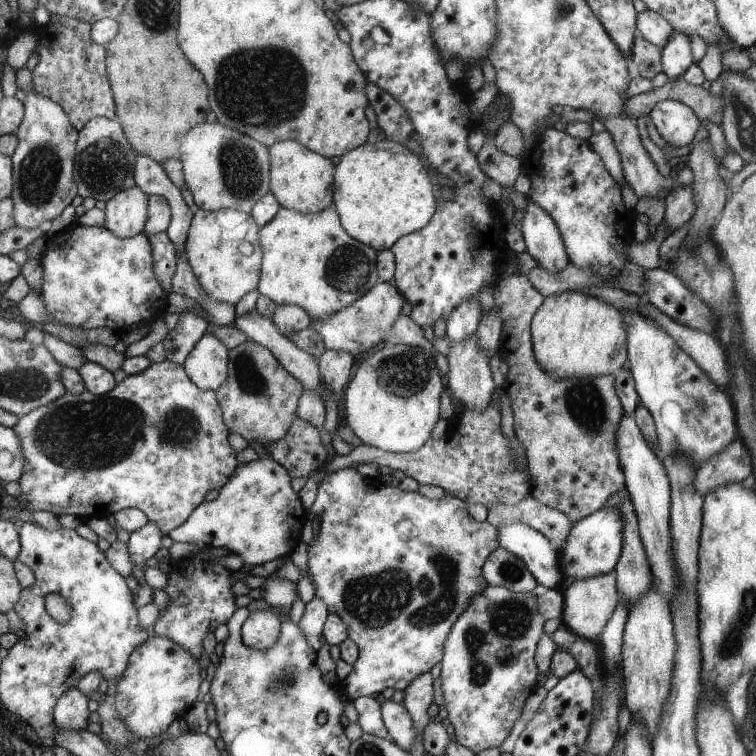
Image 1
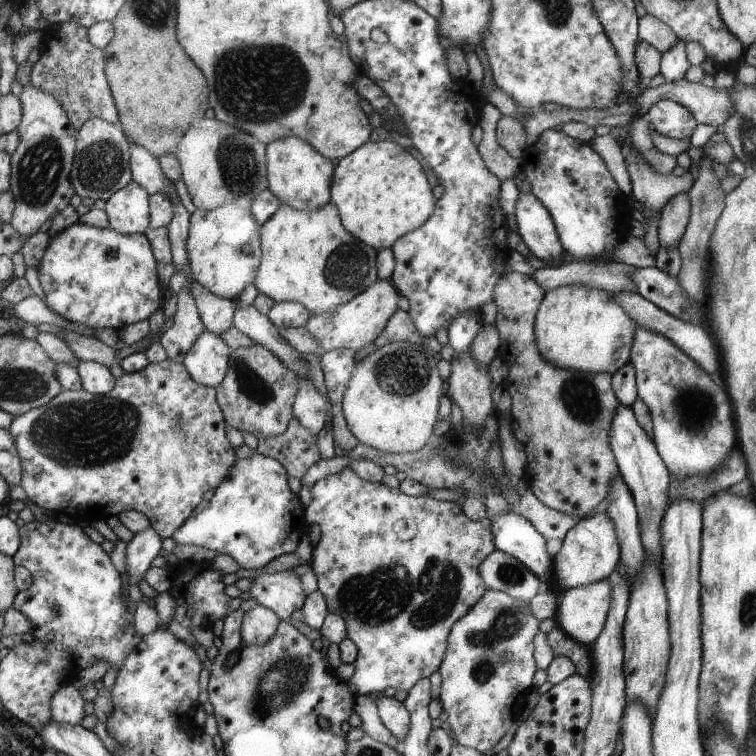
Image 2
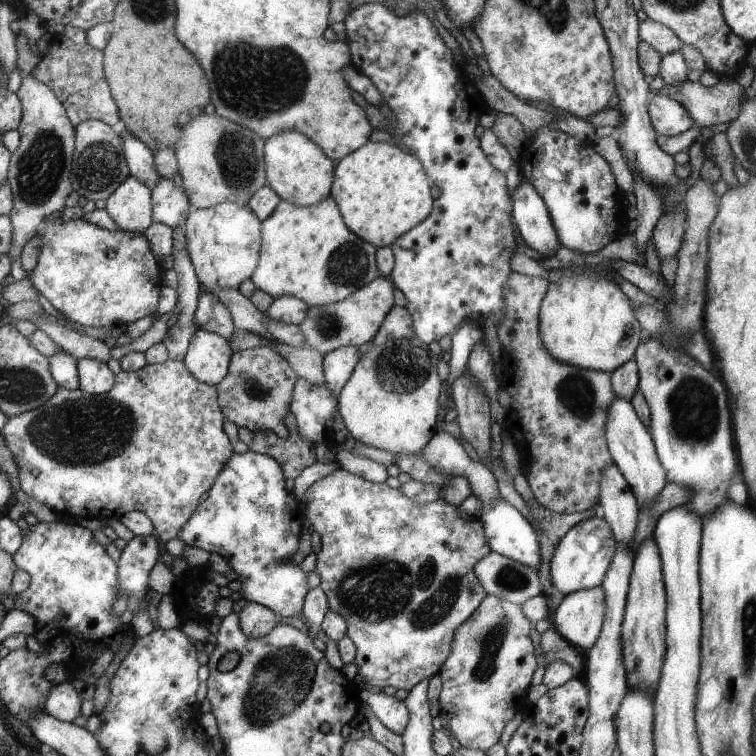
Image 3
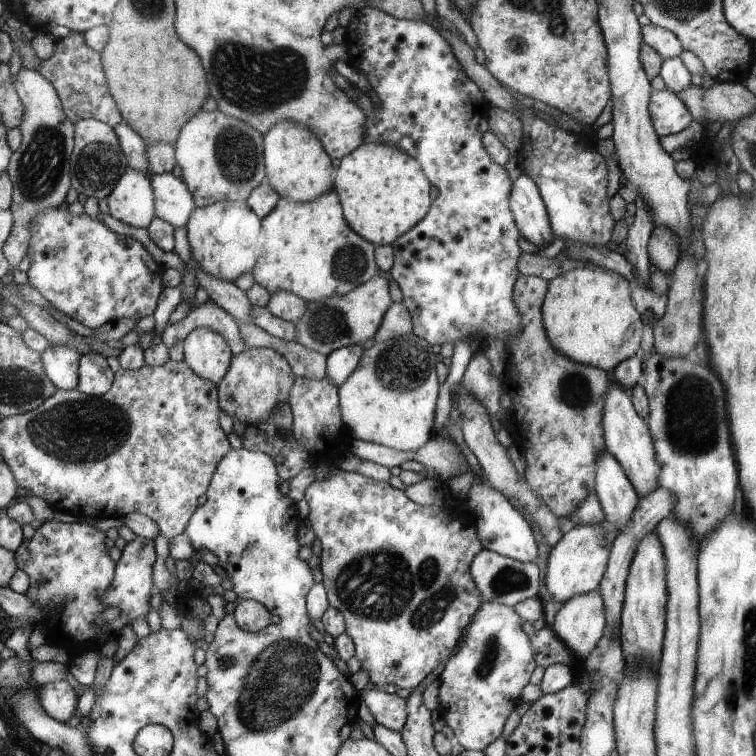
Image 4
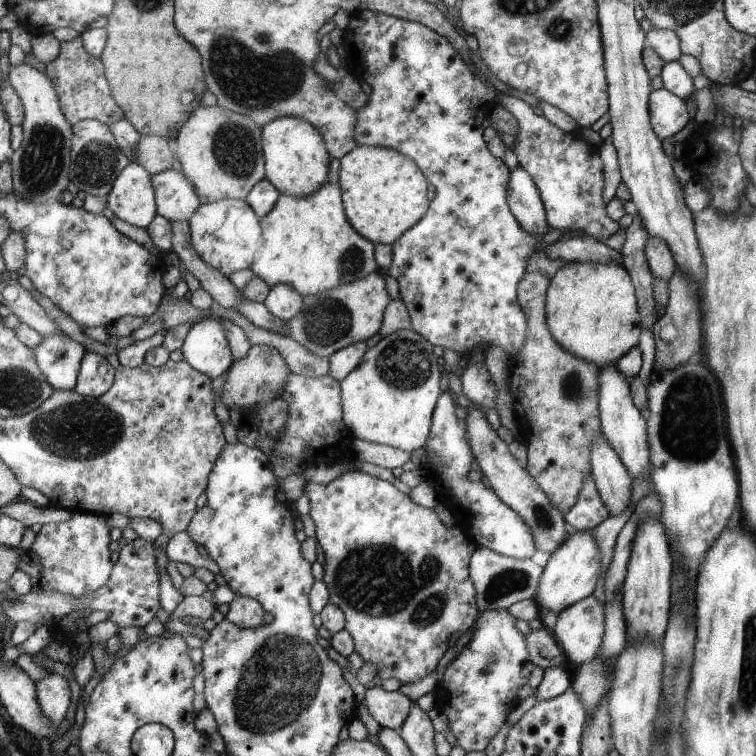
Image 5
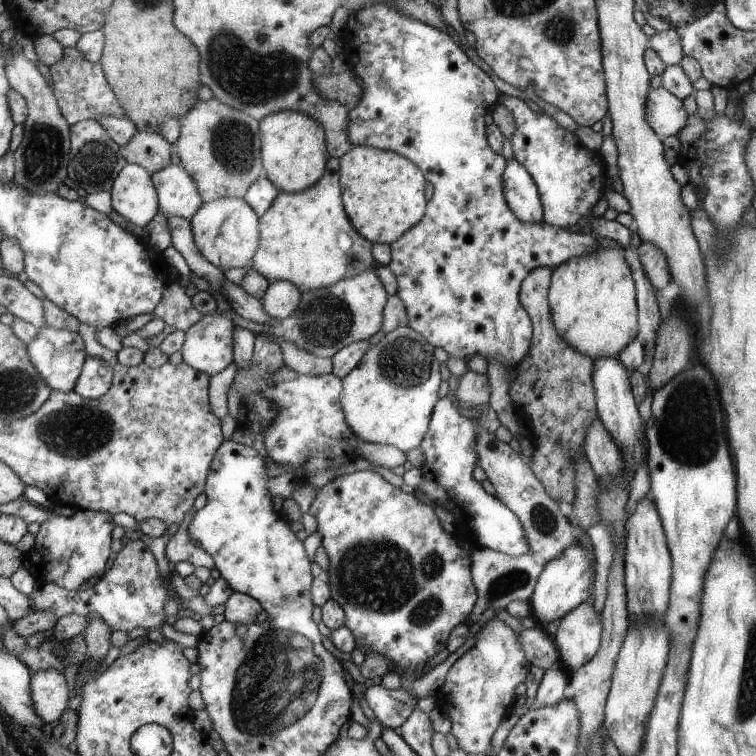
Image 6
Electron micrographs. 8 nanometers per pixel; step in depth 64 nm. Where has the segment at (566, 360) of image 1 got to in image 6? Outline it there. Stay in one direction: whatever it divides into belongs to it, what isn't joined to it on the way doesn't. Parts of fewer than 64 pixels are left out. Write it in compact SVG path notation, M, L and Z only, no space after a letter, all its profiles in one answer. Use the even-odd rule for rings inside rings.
M596 246L586 255L568 258L551 269L548 302L554 329L593 360L617 357L638 337L637 294L623 248Z

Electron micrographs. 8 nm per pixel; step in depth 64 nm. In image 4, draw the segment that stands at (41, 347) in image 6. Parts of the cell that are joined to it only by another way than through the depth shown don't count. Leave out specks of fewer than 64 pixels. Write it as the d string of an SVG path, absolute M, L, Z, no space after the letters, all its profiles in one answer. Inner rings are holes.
M49 344L42 353L39 353L45 374L57 388L75 389L78 385L78 360L81 355L70 347Z

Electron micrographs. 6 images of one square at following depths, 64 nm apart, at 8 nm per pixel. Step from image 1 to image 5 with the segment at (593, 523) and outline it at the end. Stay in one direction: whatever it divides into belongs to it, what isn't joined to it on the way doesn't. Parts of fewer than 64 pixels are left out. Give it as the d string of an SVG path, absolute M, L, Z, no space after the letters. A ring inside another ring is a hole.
M591 529L573 531L563 544L549 555L542 568L541 580L533 600L539 611L551 610L556 614L569 605L581 601L594 592L601 570L601 551Z

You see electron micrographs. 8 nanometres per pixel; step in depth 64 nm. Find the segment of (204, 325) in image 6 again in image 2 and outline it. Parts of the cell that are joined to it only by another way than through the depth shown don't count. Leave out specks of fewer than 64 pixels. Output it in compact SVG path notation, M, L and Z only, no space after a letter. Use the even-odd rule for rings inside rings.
M204 330L190 344L182 363L196 383L214 388L226 376L230 351L219 335Z

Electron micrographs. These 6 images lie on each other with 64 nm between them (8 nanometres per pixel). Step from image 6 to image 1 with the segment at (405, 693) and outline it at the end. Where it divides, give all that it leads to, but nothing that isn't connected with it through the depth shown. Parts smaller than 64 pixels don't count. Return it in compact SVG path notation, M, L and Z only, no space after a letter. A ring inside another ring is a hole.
M385 699L380 705L380 717L384 722L390 740L407 750L414 741L416 730L413 719L402 703Z

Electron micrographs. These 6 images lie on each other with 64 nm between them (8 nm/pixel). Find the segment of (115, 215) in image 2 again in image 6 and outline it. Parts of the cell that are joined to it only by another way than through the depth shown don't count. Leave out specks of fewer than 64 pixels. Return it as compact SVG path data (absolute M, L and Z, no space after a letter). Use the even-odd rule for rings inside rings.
M126 162L109 190L112 209L141 228L158 213L157 190L150 175L142 166Z

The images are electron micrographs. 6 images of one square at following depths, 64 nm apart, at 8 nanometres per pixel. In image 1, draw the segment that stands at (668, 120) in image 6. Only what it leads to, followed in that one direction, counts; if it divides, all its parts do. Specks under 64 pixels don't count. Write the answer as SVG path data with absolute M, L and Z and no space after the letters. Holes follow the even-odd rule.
M674 99L657 101L648 114L661 138L673 147L687 146L700 125L694 110Z

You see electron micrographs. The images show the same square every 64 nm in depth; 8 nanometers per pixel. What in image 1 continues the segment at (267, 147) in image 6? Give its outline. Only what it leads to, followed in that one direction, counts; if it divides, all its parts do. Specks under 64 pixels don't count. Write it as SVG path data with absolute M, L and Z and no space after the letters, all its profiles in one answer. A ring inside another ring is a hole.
M277 141L268 147L270 155L270 193L281 207L300 213L316 213L332 206L334 165L327 157L295 141Z

